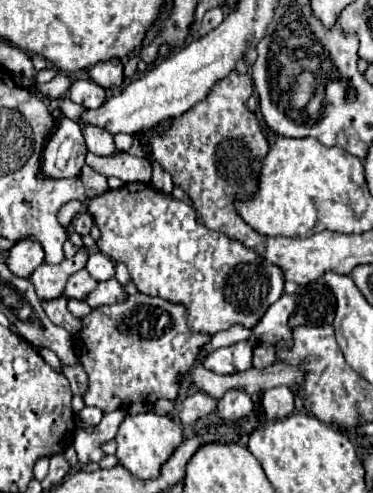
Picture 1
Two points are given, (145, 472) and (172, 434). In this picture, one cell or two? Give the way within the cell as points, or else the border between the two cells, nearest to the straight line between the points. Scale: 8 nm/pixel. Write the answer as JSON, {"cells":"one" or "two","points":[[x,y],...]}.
{"cells":"one","points":[[145,449]]}

